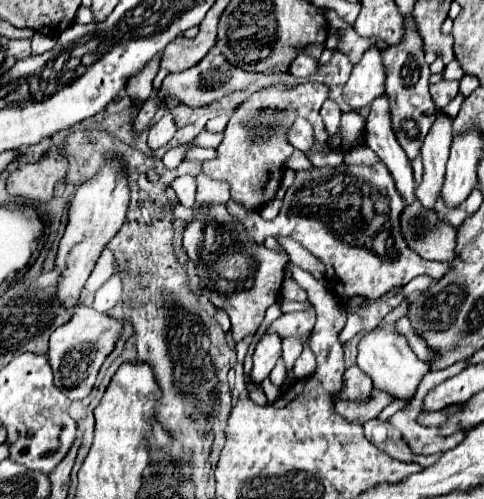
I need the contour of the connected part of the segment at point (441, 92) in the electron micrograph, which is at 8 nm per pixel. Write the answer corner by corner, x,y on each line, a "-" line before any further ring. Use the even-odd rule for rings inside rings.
444,78
436,84
432,84
430,94
432,94
436,106
442,106
442,108
448,106
458,94
458,84
460,84
458,80
444,80

